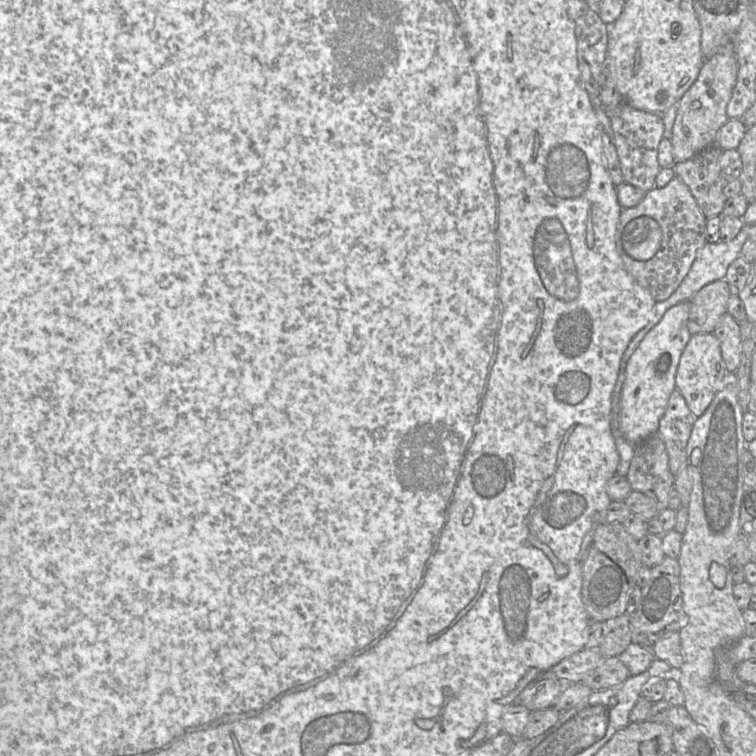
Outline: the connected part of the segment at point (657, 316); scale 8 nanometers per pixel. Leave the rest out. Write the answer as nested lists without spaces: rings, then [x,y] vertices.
[[[744,224],[738,234],[728,242],[706,242],[704,246],[702,246],[697,251],[695,260],[693,261],[688,273],[679,284],[677,289],[666,300],[656,302],[655,305],[652,307],[649,322],[644,328],[642,328],[633,336],[622,355],[618,380],[612,393],[613,422],[617,422],[620,412],[621,391],[623,382],[625,380],[626,363],[635,351],[635,349],[638,347],[639,343],[642,341],[644,336],[661,320],[662,316],[668,309],[683,301],[690,300],[695,293],[697,293],[701,288],[708,285],[709,283],[725,278],[729,265],[740,255],[742,246],[748,239],[749,227],[750,225]]]

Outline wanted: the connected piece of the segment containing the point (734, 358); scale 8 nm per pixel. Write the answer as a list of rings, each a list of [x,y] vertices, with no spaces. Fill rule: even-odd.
[[[726,313],[712,332],[720,342],[721,354],[728,371],[738,369],[741,359],[739,322]]]

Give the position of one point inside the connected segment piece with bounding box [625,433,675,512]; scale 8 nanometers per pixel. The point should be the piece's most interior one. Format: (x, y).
(649, 472)

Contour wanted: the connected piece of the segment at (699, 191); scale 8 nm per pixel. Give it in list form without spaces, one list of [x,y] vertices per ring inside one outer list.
[[[713,144],[692,158],[673,165],[676,176],[688,186],[699,208],[707,219],[713,216],[721,216],[728,199],[723,192],[723,188],[728,182],[726,182],[721,172],[720,158],[722,153],[723,150]]]

